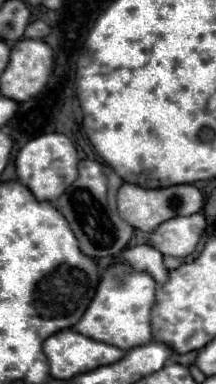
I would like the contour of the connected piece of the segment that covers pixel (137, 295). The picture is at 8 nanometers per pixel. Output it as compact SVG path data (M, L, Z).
M113 261L101 275L93 303L89 303L85 315L75 325L85 337L115 345L123 351L129 351L137 345L151 341L151 307L155 303L155 279L149 273L129 267L125 261Z

